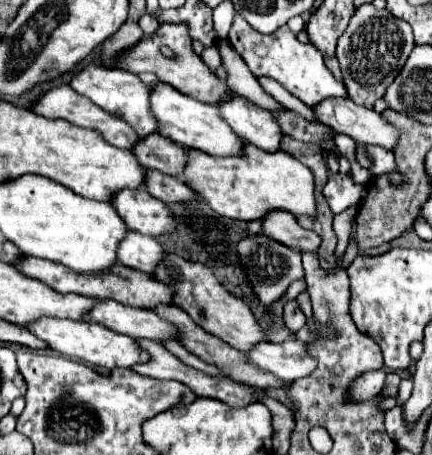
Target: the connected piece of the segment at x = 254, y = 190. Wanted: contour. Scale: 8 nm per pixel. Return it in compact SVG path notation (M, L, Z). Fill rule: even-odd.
M248 144L244 156L216 158L204 152L188 150L188 166L184 178L192 190L196 190L208 206L224 218L252 222L262 220L268 212L284 210L294 216L316 218L316 198L314 198L314 176L298 162L294 156L280 152L262 152Z

